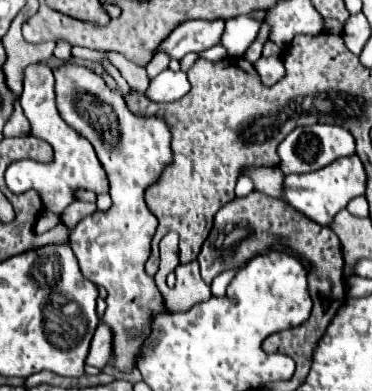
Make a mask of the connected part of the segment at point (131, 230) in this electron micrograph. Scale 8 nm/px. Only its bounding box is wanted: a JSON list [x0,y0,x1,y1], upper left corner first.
[53,62,173,372]

